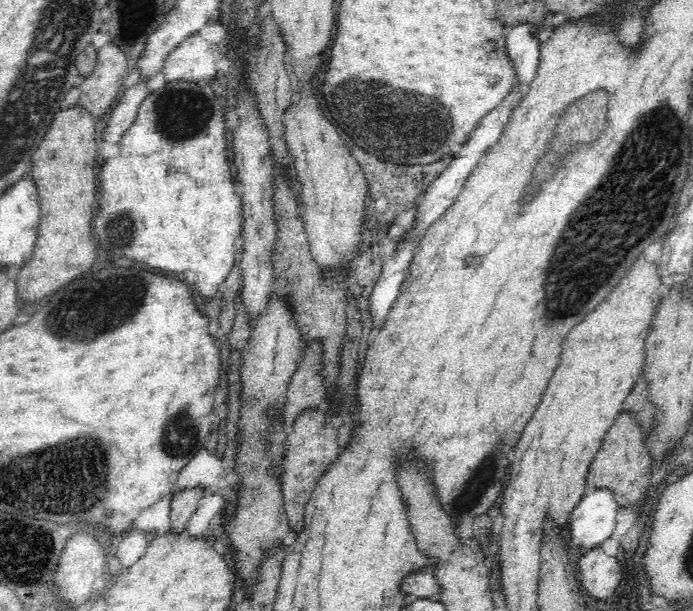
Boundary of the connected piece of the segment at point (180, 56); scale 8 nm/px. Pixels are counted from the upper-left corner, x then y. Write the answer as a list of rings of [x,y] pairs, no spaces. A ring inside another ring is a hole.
[[[189,36],[166,56],[161,69],[166,85],[168,83],[199,83],[216,76],[216,62],[222,52],[202,36]]]

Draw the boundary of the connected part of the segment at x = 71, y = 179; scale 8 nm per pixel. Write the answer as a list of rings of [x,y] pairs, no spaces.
[[[71,106],[67,111],[55,114],[44,140],[34,153],[32,166],[29,166],[39,190],[40,220],[37,236],[28,260],[20,266],[20,273],[16,278],[17,304],[34,304],[38,300],[51,297],[72,280],[80,278],[88,272],[96,260],[96,246],[92,239],[92,220],[94,217],[94,202],[96,202],[96,176],[100,149],[96,146],[96,119],[88,114],[82,107]]]

